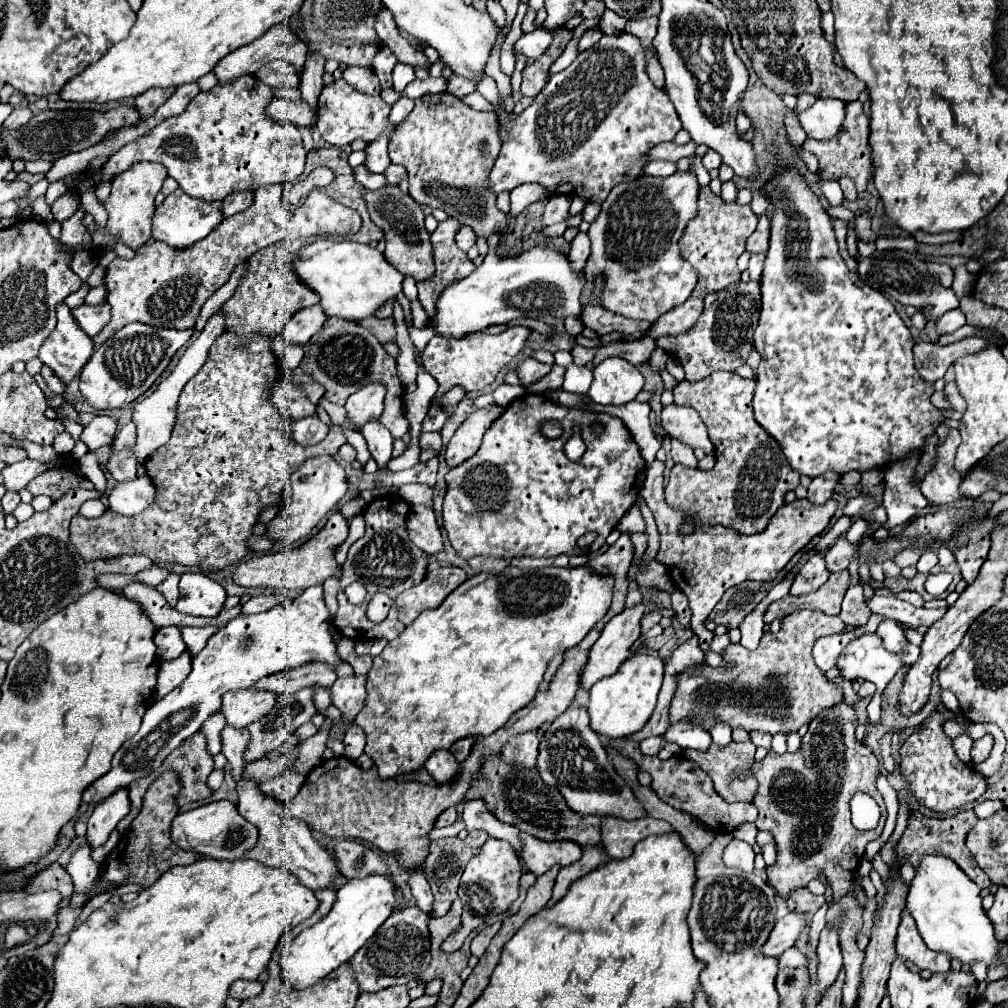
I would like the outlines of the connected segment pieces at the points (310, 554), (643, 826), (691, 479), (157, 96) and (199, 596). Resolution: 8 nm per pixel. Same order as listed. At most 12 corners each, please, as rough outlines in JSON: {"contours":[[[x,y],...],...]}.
{"contours":[[[334,512],[296,550],[238,564],[246,588],[306,590],[332,578],[348,520]],[[602,818],[610,858],[626,858],[650,834],[672,832],[656,818]],[[756,380],[680,382],[716,450],[674,464],[666,504],[696,526],[762,532],[800,484],[752,412]],[[154,88],[134,102],[140,116],[150,116],[176,88]],[[200,572],[180,576],[176,610],[218,616],[226,590]]]}

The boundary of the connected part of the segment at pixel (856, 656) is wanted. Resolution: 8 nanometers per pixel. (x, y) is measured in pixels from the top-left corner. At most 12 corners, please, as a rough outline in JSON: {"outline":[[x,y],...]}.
{"outline":[[878,634],[850,642],[838,658],[846,680],[870,680],[881,694],[904,668],[900,652],[888,652]]}

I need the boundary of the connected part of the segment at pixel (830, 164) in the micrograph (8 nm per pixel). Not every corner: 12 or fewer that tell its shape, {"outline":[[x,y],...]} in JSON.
{"outline":[[860,100],[830,140],[804,142],[822,180],[850,176],[858,192],[872,174],[870,120]]}

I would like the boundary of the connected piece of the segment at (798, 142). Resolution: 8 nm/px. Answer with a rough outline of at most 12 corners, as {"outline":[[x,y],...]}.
{"outline":[[794,112],[786,114],[784,124],[794,146],[806,140]]}

